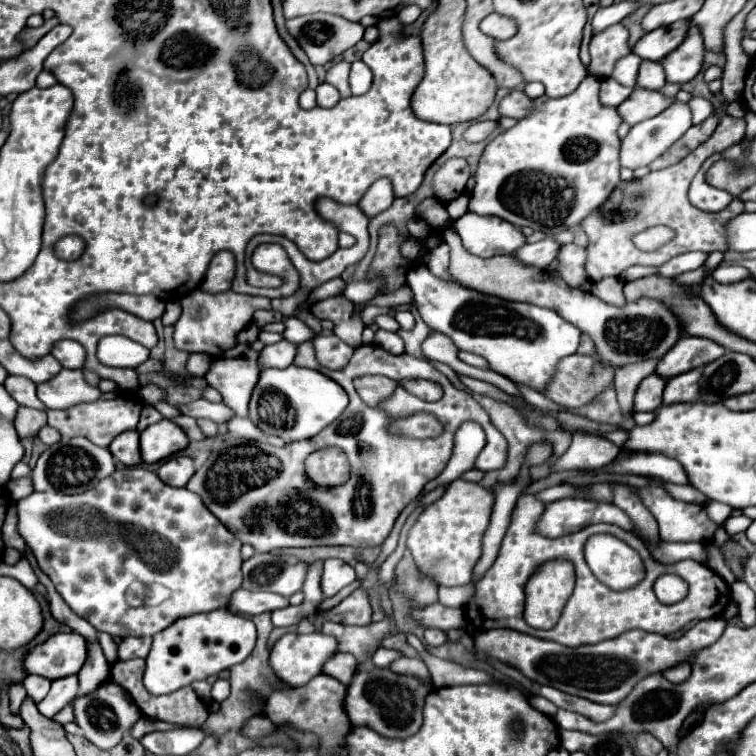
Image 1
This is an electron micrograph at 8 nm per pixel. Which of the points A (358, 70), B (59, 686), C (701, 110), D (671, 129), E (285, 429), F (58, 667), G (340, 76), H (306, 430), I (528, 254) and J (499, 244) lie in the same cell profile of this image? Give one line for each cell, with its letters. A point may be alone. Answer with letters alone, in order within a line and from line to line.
A
B
C
D
E H
F
G
I
J

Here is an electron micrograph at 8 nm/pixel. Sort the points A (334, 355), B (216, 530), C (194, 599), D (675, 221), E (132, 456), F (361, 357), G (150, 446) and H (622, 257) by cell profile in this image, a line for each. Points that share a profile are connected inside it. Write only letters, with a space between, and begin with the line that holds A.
A
B C
D H
E
F
G

